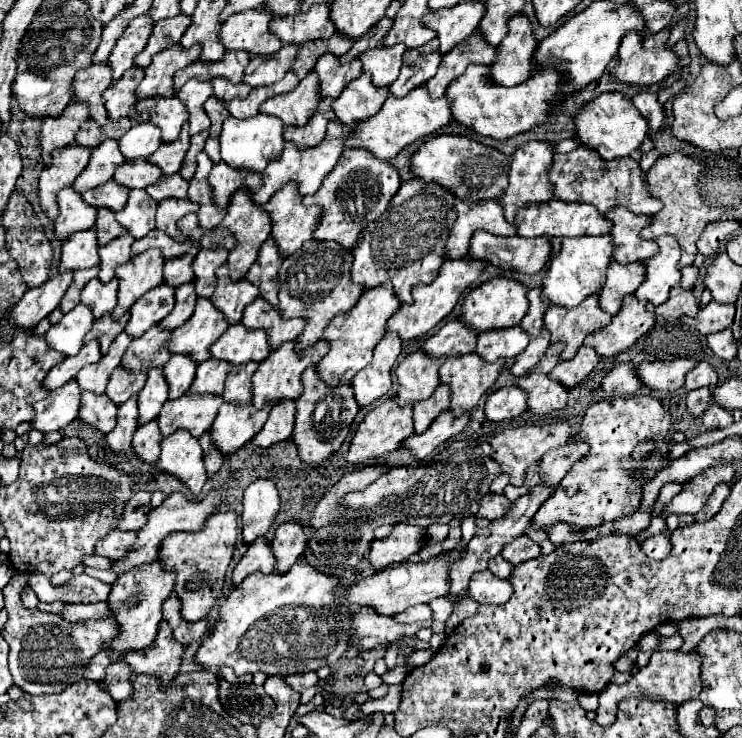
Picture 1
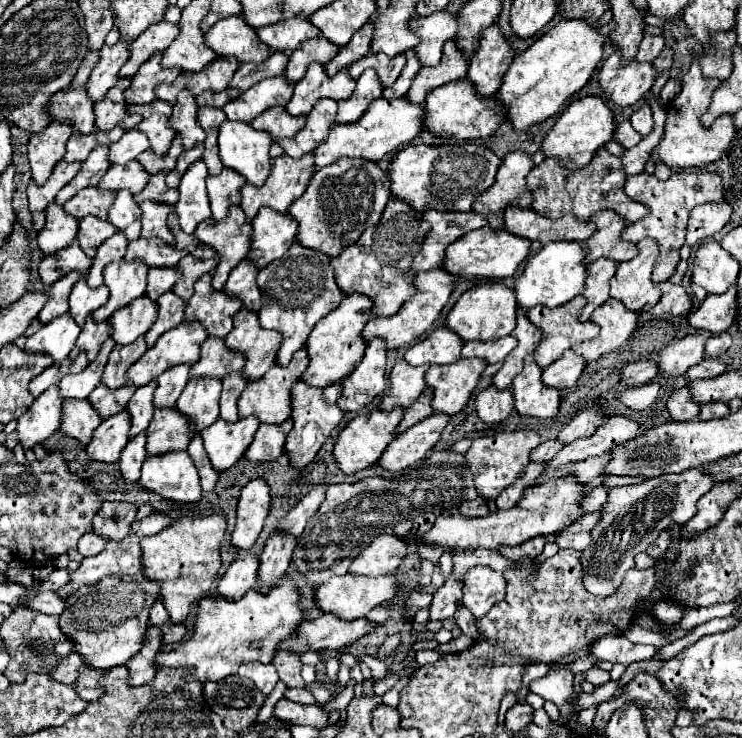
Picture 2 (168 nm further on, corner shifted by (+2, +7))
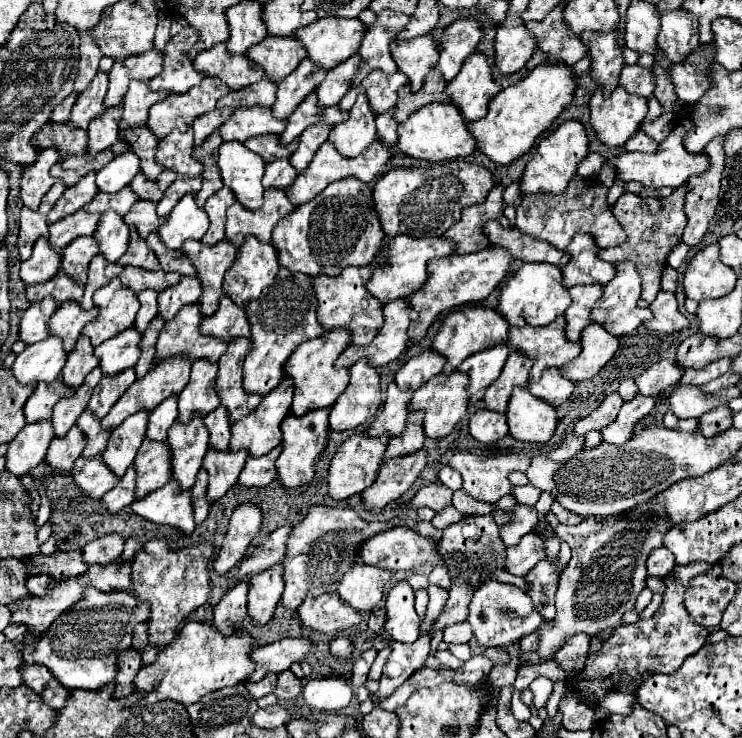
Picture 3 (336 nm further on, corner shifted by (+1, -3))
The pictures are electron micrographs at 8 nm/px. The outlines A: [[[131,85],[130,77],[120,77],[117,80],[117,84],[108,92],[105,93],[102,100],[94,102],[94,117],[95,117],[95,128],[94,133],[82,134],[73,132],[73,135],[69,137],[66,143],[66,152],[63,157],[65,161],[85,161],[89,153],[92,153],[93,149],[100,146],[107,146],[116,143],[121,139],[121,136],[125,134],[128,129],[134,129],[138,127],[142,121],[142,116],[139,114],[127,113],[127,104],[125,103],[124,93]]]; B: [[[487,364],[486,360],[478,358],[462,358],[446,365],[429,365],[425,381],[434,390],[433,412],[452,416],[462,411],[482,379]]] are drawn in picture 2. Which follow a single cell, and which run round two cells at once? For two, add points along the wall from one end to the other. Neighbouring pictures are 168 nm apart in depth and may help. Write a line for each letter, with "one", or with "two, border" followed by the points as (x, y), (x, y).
A: two, border (96, 130), (107, 130), (115, 125), (120, 125), (125, 130)
B: one

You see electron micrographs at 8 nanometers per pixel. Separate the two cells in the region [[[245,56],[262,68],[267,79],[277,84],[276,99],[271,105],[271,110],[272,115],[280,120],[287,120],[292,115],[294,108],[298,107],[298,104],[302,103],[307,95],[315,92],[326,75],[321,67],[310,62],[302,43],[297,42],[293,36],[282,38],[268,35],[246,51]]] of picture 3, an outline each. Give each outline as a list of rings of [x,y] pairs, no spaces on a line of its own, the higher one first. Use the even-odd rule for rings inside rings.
[[[268,35],[246,51],[245,56],[262,68],[267,79],[278,84],[300,66],[307,58],[307,52],[293,36]]]
[[[310,59],[301,61],[295,71],[277,84],[275,103],[271,105],[272,115],[276,119],[287,120],[294,108],[298,107],[307,95],[315,92],[325,75],[326,72],[311,63]]]

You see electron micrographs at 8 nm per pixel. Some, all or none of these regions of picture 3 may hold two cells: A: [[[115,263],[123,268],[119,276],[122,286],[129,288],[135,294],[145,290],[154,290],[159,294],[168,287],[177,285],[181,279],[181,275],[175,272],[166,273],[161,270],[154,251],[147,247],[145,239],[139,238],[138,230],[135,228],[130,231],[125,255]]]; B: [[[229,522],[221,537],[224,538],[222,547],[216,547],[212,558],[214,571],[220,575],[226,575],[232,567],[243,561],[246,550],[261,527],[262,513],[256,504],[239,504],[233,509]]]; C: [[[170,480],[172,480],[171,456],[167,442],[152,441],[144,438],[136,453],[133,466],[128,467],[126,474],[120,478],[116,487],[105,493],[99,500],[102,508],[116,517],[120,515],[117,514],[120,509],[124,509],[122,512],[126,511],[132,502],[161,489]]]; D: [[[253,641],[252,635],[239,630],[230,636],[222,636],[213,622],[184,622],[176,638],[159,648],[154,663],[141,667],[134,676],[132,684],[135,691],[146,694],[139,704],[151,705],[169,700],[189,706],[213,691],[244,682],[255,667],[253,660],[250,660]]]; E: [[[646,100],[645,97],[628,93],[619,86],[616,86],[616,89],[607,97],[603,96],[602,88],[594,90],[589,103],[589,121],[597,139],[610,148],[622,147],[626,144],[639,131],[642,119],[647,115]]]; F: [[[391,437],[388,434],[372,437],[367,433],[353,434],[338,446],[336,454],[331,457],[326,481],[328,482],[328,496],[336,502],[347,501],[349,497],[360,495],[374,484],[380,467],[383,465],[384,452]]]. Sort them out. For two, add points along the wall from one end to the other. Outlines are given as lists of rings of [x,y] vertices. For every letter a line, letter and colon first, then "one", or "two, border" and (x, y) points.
A: two, border (123, 268), (130, 265), (148, 270), (160, 270)
B: one
C: two, border (133, 466), (136, 476), (133, 492), (134, 500)
D: one
E: one
F: one

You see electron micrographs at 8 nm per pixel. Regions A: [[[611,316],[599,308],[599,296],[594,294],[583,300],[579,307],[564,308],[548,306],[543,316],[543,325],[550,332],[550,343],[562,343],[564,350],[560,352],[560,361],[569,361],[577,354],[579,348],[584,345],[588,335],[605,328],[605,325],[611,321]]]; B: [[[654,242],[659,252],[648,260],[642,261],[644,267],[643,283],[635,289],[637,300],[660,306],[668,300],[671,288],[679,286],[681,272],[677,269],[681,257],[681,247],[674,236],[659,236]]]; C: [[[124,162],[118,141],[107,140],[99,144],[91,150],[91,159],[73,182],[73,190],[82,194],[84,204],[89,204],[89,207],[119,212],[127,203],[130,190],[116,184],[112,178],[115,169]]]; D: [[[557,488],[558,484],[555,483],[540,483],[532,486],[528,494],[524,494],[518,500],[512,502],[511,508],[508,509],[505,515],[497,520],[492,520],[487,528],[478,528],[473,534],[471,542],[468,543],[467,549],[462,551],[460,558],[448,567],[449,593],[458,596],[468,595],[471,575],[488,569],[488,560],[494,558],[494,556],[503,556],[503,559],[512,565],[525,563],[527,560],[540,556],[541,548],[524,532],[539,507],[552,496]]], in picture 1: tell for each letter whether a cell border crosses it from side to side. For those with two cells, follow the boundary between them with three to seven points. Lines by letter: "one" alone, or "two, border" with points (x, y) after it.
A: one
B: one
C: two, border (111, 180), (109, 179), (101, 185), (87, 189), (82, 195)
D: two, border (523, 534), (515, 537), (508, 543), (499, 552), (500, 554)

